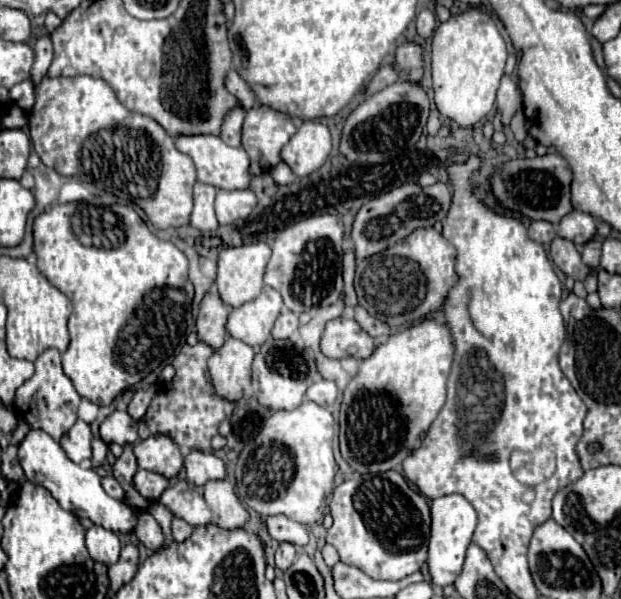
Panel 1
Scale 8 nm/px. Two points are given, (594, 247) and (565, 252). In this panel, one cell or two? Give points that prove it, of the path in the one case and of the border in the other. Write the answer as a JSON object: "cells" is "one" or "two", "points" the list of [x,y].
{"cells":"two","points":[[580,249],[582,261],[589,268],[591,268],[593,272]]}

